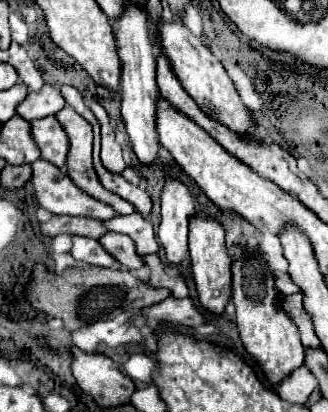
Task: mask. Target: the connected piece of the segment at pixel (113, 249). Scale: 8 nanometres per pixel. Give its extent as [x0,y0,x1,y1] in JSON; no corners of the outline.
[100,232,144,270]

